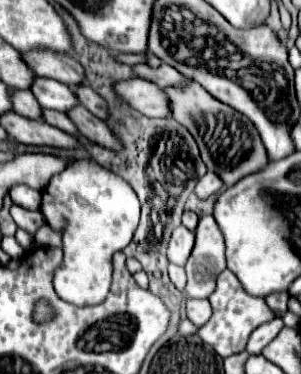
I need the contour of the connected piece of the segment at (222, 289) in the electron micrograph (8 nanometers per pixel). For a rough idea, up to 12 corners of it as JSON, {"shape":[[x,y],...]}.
{"shape":[[224,269],[198,335],[220,357],[244,351],[276,315]]}

